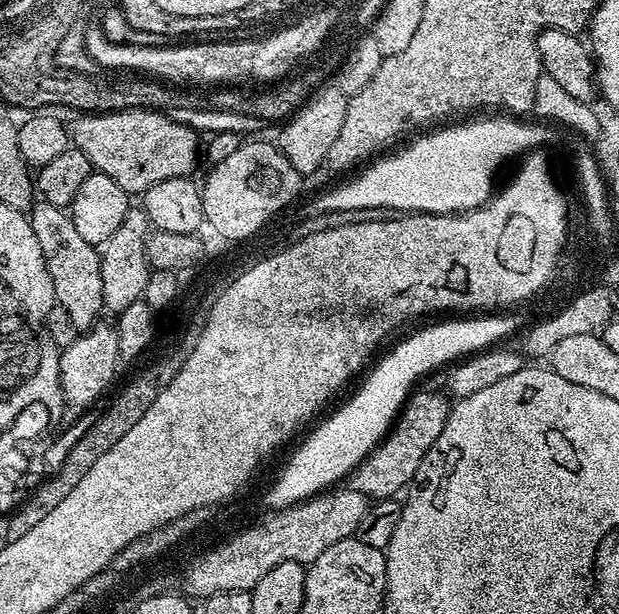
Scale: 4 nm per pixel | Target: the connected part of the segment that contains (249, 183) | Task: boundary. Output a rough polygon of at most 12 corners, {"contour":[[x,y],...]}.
{"contour":[[243,142],[201,184],[214,231],[254,227],[297,200],[273,142]]}

